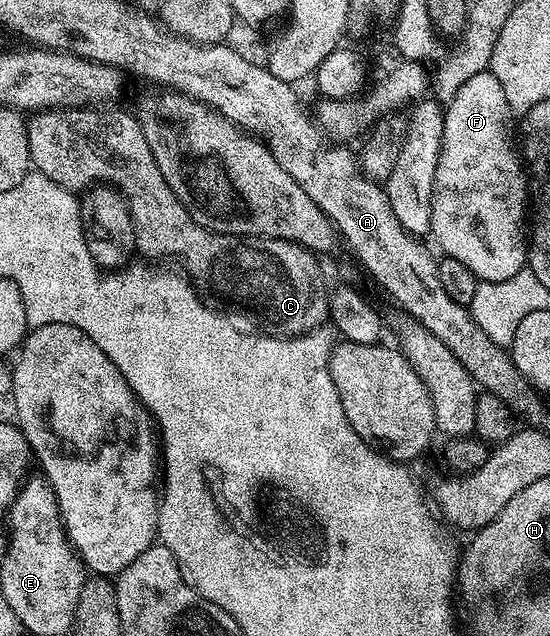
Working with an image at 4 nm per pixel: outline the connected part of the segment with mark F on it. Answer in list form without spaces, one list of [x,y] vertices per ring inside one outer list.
[[[490,70],[475,73],[471,81],[467,81],[455,93],[455,97],[444,108],[445,124],[443,125],[442,149],[435,169],[434,193],[431,201],[431,238],[442,247],[444,254],[455,261],[463,261],[471,273],[477,275],[478,280],[490,283],[491,281],[507,281],[507,277],[515,277],[515,273],[526,270],[527,267],[527,200],[529,199],[529,181],[527,168],[519,154],[518,144],[515,142],[515,116],[509,110],[507,97],[503,94],[503,85]]]

